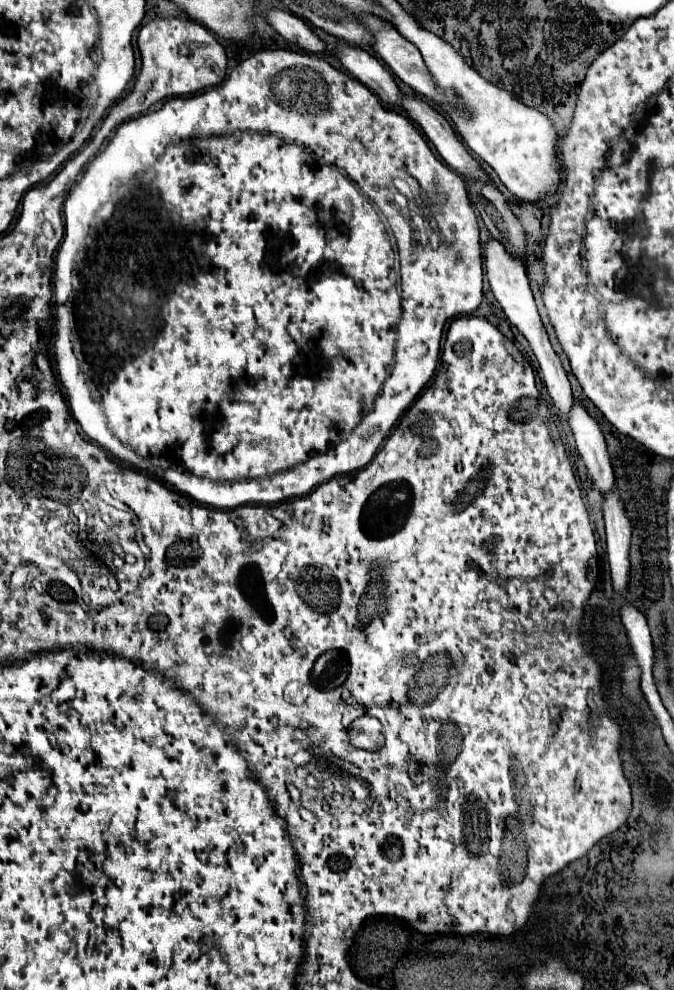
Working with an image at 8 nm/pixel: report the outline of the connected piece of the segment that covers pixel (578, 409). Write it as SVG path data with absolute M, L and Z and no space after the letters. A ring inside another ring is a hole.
M577 401L573 405L573 413L569 415L569 423L577 441L577 451L587 467L589 479L603 495L609 493L615 485L615 475L599 425Z

